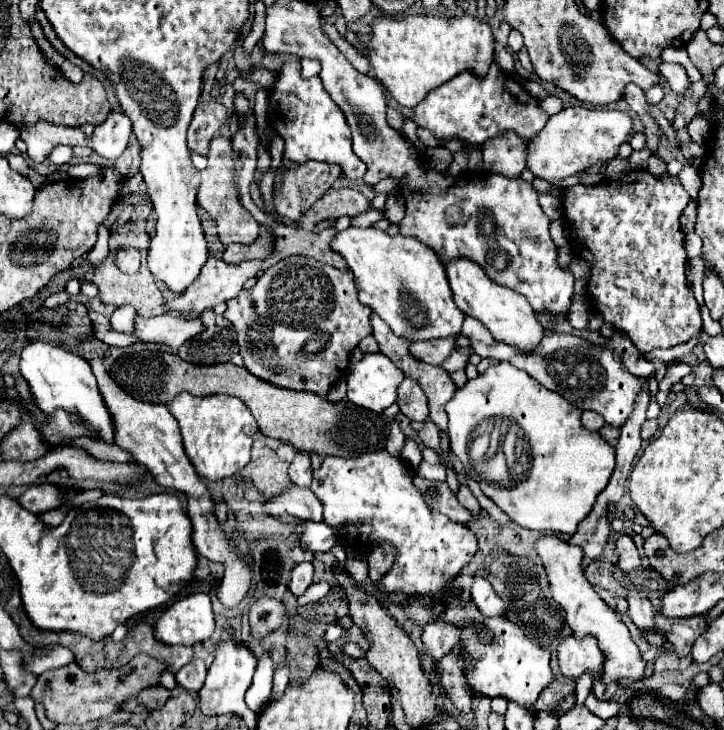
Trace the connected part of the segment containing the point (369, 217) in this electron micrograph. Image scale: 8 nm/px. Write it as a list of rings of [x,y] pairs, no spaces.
[[[369,210],[369,212],[365,212],[365,214],[355,216],[355,218],[351,220],[351,224],[353,224],[353,226],[371,226],[371,224],[375,224],[375,222],[381,220],[381,218],[385,218],[385,210]]]

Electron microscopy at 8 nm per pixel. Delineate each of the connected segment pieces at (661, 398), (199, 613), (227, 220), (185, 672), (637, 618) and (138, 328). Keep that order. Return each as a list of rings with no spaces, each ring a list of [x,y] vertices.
[[[678,362],[677,364],[671,364],[671,366],[667,366],[667,374],[665,374],[665,378],[659,382],[659,394],[657,394],[657,402],[661,408],[665,407],[668,403],[669,396],[669,388],[680,382],[685,374],[689,374],[689,370],[685,368],[685,364],[683,362]]]
[[[205,592],[191,594],[173,606],[155,622],[157,640],[165,644],[185,644],[207,640],[215,630],[215,618],[211,610],[211,598]]]
[[[215,136],[209,144],[209,166],[205,170],[201,170],[201,186],[197,192],[197,202],[199,206],[203,206],[211,218],[216,223],[217,230],[219,230],[219,238],[224,246],[230,243],[239,243],[250,245],[259,238],[259,222],[251,216],[251,212],[247,212],[239,200],[233,200],[231,196],[227,196],[227,192],[239,192],[237,184],[235,184],[235,170],[237,170],[237,160],[241,158],[241,154],[237,150],[233,150],[231,140],[229,138],[221,138]]]
[[[195,658],[191,660],[189,664],[185,664],[177,674],[177,684],[187,688],[187,690],[199,690],[203,686],[203,680],[205,680],[205,674],[207,674],[207,666],[203,660]]]
[[[631,592],[627,602],[629,602],[629,618],[635,622],[635,626],[639,630],[653,630],[655,608],[651,606],[651,602],[647,598],[639,596],[637,592]]]
[[[161,314],[155,318],[135,318],[135,330],[131,336],[149,344],[165,344],[177,350],[185,340],[193,338],[203,330],[201,320],[183,320],[171,314]]]

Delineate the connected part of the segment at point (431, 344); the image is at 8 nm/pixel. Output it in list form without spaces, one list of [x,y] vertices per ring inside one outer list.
[[[457,336],[439,338],[439,340],[421,340],[411,344],[411,354],[427,364],[443,364],[447,356],[457,348]]]

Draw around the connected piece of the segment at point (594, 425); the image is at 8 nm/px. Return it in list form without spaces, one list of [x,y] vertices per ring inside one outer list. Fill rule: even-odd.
[[[583,412],[581,422],[583,422],[583,426],[585,426],[589,432],[599,432],[599,430],[603,428],[603,424],[605,424],[603,416],[599,416],[599,414],[595,414],[595,412]]]

